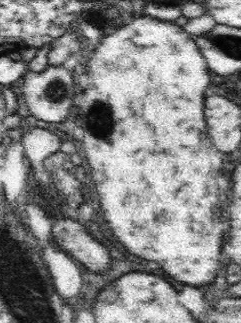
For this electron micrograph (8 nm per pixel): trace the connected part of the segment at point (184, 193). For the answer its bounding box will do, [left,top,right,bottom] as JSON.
[77,17,223,287]

